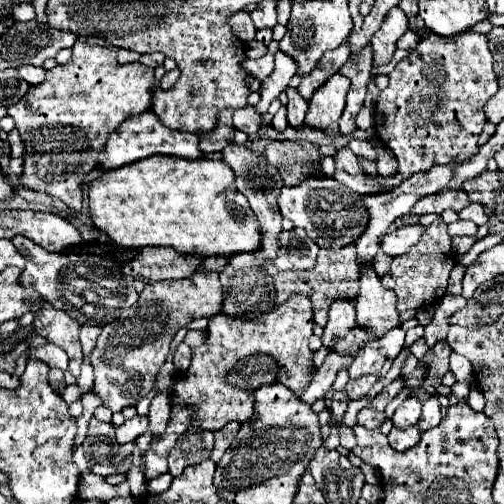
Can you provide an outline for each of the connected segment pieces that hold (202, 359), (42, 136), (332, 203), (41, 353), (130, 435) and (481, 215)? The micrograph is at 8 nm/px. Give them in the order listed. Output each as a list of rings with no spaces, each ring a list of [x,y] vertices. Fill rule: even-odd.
[[[293,295],[283,305],[277,305],[267,315],[259,319],[233,319],[227,315],[215,315],[209,319],[207,339],[203,345],[193,349],[191,367],[183,373],[183,379],[177,379],[171,395],[171,419],[167,431],[151,441],[145,453],[145,477],[159,477],[167,473],[167,455],[175,445],[173,435],[181,435],[189,425],[203,429],[221,429],[229,421],[247,421],[253,413],[253,391],[237,389],[225,383],[225,375],[235,361],[249,357],[253,353],[273,355],[275,361],[283,367],[279,383],[299,393],[311,379],[313,371],[313,353],[309,349],[309,337],[313,335],[313,311],[311,301],[305,295]],[[191,419],[191,421],[189,421]]]
[[[77,41],[69,63],[47,71],[43,83],[33,85],[19,103],[7,107],[25,145],[19,183],[31,191],[57,197],[71,209],[81,211],[83,177],[95,169],[95,157],[103,151],[107,135],[127,117],[151,107],[153,83],[151,67],[139,61],[121,65],[113,49]]]
[[[307,177],[297,185],[283,185],[279,191],[279,211],[283,217],[291,219],[295,227],[303,227],[319,247],[335,249],[355,243],[367,225],[367,209],[359,195],[353,195],[343,183],[335,179]]]
[[[47,343],[45,347],[37,347],[37,349],[31,353],[31,357],[35,357],[35,359],[47,363],[49,367],[59,367],[59,369],[63,369],[63,371],[67,369],[67,363],[69,363],[67,353],[65,353],[63,349],[59,349],[59,347],[55,347],[53,343]]]
[[[137,415],[133,419],[127,419],[123,425],[117,427],[117,441],[123,443],[133,443],[139,435],[143,435],[149,429],[149,421],[145,415]]]
[[[471,203],[469,207],[461,209],[461,211],[459,211],[459,217],[461,217],[461,219],[469,219],[469,221],[473,221],[473,223],[479,225],[479,227],[489,221],[487,213],[483,211],[483,207],[479,207],[479,203]]]

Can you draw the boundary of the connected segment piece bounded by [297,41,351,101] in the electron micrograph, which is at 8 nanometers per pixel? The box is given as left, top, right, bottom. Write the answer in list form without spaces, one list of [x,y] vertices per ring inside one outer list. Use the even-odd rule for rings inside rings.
[[[347,41],[341,43],[341,47],[337,47],[335,51],[327,51],[327,53],[323,55],[323,59],[317,63],[315,71],[311,71],[309,75],[303,77],[301,85],[297,87],[299,93],[309,101],[311,93],[313,93],[317,87],[321,87],[331,75],[335,75],[335,73],[339,71],[339,67],[349,59],[349,55],[351,55],[351,53],[349,53],[349,43],[347,43]]]

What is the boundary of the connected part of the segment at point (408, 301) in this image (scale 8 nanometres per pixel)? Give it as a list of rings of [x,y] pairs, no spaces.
[[[439,219],[435,223],[431,223],[421,241],[411,247],[407,253],[403,253],[401,257],[395,257],[391,261],[391,275],[395,277],[395,295],[397,295],[397,307],[399,307],[399,313],[407,311],[407,309],[419,309],[423,305],[431,305],[431,303],[437,303],[445,289],[447,289],[447,279],[449,279],[449,273],[451,269],[455,267],[455,259],[443,259],[447,255],[451,255],[453,249],[451,249],[451,237],[447,233],[447,225]]]

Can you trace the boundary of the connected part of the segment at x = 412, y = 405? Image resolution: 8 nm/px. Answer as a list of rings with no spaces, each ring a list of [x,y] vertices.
[[[409,395],[397,409],[393,415],[393,425],[395,427],[409,427],[415,425],[421,417],[421,399],[415,399],[415,395]]]

